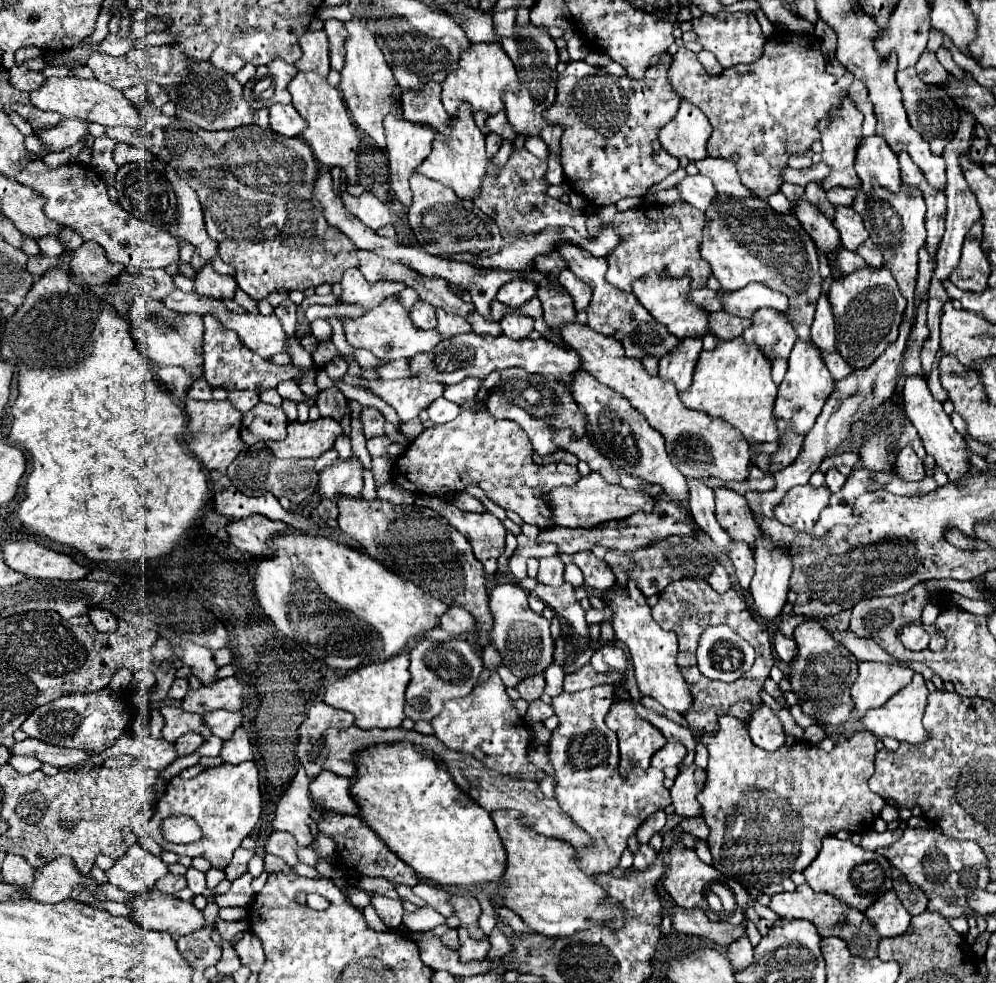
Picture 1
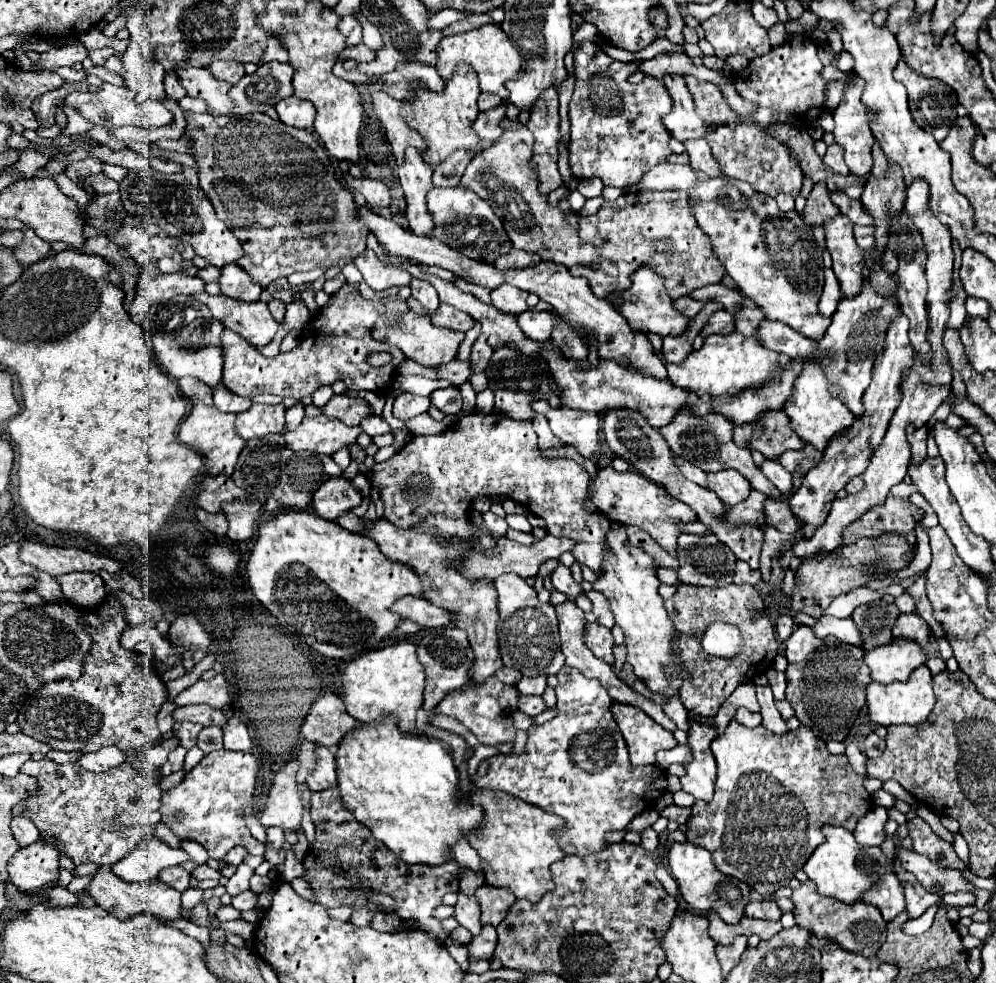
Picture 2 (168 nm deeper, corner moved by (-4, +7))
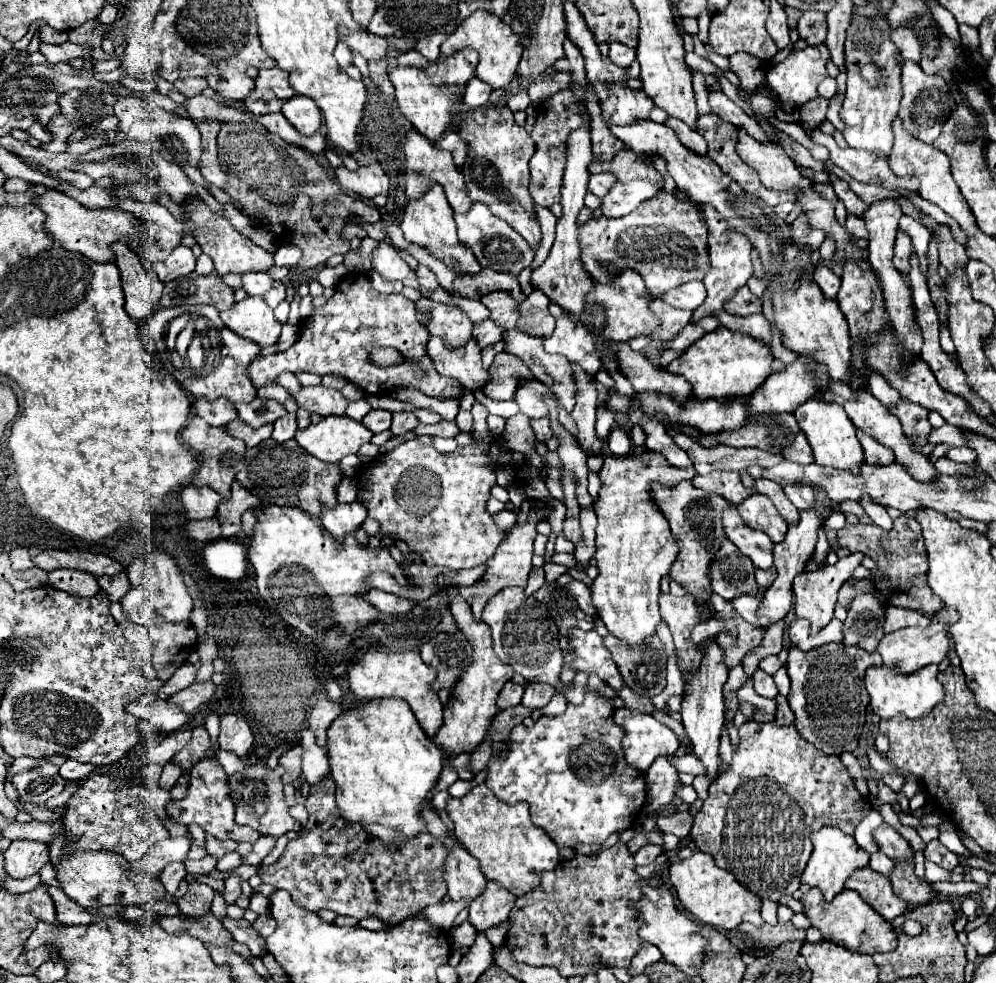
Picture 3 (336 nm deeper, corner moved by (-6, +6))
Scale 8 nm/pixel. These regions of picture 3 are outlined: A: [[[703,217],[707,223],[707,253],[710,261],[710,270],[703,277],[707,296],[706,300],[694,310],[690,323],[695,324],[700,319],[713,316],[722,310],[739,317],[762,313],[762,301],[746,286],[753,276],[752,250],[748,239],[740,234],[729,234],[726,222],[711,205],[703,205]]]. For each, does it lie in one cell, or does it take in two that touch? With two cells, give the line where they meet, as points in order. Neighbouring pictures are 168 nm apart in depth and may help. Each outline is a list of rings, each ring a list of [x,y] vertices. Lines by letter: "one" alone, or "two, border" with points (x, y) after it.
A: two, border (745, 286), (741, 286), (723, 305), (724, 309)

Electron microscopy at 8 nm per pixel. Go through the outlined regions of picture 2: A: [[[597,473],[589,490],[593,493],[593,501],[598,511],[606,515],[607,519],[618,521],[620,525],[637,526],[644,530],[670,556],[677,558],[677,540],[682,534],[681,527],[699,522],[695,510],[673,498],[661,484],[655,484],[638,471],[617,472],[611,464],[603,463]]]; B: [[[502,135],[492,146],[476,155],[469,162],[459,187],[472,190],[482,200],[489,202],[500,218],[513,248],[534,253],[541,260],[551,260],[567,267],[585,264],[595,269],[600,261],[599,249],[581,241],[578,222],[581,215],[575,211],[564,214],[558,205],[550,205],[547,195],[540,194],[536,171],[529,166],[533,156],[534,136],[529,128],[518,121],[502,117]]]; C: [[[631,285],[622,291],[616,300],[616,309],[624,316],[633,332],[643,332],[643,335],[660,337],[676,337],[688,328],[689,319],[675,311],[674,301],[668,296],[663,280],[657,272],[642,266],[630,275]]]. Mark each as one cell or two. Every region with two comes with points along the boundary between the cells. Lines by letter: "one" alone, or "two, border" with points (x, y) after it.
A: one
B: one
C: one

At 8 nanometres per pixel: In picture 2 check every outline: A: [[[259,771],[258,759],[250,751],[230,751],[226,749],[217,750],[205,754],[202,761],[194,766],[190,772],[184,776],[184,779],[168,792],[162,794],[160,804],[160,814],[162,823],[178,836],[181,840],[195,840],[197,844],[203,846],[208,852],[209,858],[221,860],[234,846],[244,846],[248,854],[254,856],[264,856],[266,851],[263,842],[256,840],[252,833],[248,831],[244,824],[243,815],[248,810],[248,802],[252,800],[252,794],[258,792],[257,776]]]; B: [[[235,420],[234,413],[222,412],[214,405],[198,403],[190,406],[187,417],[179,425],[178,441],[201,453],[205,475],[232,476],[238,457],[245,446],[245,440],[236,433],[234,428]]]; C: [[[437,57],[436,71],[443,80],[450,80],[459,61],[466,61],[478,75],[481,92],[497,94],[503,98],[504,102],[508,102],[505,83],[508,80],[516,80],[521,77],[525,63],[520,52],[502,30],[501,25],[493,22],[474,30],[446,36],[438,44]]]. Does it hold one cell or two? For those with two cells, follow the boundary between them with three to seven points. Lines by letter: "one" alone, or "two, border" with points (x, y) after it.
A: one
B: one
C: one

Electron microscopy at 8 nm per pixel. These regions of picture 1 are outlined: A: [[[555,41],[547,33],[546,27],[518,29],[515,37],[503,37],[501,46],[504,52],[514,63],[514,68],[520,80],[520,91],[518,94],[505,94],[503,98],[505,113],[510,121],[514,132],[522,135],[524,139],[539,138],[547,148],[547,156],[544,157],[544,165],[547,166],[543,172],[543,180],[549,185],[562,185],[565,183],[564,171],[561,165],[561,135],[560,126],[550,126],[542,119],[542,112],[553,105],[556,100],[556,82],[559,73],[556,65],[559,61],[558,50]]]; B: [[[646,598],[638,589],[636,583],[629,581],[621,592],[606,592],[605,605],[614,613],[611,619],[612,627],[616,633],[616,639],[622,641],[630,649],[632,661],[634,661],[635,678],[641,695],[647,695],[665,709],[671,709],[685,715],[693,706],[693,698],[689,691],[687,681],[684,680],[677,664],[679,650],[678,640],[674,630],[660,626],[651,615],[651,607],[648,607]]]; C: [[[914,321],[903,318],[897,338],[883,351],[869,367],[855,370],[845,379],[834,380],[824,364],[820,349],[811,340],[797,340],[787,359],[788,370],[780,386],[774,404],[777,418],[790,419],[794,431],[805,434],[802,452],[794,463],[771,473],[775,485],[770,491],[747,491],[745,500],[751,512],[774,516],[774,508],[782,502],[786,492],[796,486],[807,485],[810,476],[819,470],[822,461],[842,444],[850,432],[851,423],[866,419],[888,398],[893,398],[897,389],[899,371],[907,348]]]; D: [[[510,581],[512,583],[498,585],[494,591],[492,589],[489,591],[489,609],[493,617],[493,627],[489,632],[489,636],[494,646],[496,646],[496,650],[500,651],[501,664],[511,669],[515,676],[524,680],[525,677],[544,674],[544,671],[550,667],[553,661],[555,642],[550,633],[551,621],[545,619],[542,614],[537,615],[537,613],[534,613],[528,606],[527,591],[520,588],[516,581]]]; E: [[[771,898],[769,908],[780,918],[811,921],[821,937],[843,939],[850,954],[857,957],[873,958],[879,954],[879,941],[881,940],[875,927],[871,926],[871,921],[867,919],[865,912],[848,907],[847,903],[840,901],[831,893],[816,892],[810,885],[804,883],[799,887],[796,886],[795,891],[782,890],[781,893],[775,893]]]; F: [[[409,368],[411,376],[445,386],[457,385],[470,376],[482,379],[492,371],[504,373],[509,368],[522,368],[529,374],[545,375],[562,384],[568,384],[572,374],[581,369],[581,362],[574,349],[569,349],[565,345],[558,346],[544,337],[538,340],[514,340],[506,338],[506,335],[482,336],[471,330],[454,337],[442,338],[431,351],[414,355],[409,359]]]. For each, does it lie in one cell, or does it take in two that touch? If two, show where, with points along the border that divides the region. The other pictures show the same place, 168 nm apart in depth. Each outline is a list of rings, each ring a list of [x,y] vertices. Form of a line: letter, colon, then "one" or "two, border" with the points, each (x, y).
A: one
B: one
C: two, border (837, 381), (820, 409), (814, 424), (806, 434)
D: one
E: one
F: one

